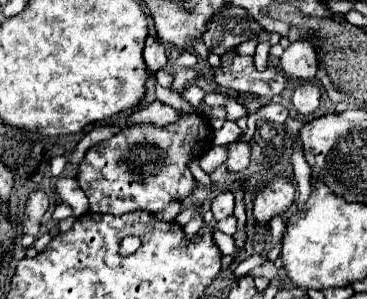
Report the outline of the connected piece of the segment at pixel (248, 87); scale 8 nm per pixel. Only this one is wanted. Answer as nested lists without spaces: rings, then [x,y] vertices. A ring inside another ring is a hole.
[[[236,50],[224,52],[220,60],[222,64],[214,68],[214,82],[220,88],[232,92],[250,92],[266,98],[272,98],[286,88],[286,78],[272,64],[268,64],[264,72],[258,72],[254,66],[254,58],[240,56]]]

